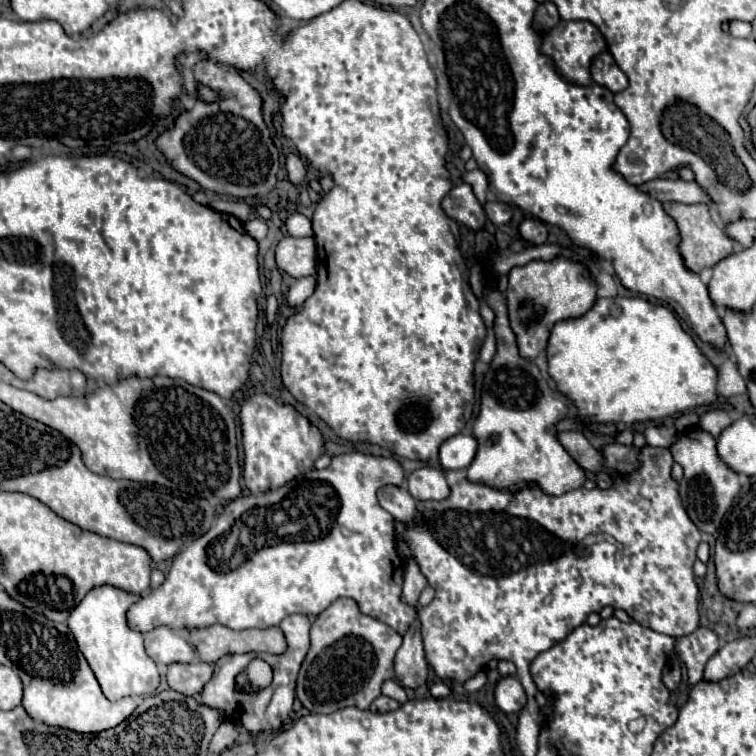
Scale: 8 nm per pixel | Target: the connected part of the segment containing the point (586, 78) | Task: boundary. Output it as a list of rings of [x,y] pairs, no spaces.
[[[561,21],[559,25],[555,25],[549,31],[549,35],[541,43],[541,53],[553,61],[553,67],[557,69],[557,73],[565,81],[581,85],[581,87],[591,83],[591,75],[589,75],[591,59],[605,49],[607,49],[607,43],[605,43],[603,35],[589,21]]]

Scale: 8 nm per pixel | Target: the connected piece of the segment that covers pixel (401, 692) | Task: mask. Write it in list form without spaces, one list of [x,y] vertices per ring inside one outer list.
[[[391,679],[385,681],[383,687],[381,687],[381,691],[383,691],[383,695],[387,695],[387,697],[399,701],[399,703],[407,701],[407,693],[405,693],[405,689],[397,681],[391,681]]]

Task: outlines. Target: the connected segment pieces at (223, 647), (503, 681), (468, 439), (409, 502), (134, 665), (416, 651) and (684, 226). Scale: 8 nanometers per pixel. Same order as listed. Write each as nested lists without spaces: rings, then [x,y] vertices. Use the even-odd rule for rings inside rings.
[[[207,627],[201,631],[189,631],[189,641],[197,647],[197,655],[205,663],[215,663],[225,653],[273,653],[287,651],[287,641],[279,627],[233,631],[229,627]]]
[[[501,677],[495,685],[495,703],[505,713],[519,713],[527,705],[525,691],[517,677]]]
[[[457,433],[449,437],[439,449],[439,461],[445,471],[449,469],[467,469],[475,457],[477,441],[473,435]]]
[[[385,485],[377,491],[377,501],[379,505],[389,511],[397,521],[405,521],[411,523],[413,515],[415,515],[415,501],[409,495],[409,491],[405,487],[397,487],[397,485]]]
[[[97,587],[71,611],[69,629],[93,669],[103,695],[109,701],[119,701],[131,695],[153,695],[159,687],[159,669],[143,649],[143,635],[131,631],[125,623],[125,611],[139,595],[129,595],[115,587]]]
[[[417,627],[409,629],[403,635],[403,645],[395,655],[395,675],[405,689],[417,689],[427,681],[429,669]]]
[[[665,203],[663,209],[675,219],[677,227],[679,227],[679,253],[683,257],[683,263],[689,271],[693,273],[701,273],[701,269],[705,267],[713,267],[717,265],[721,259],[729,257],[733,253],[733,245],[735,241],[725,233],[723,227],[719,227],[709,213],[709,205],[705,203],[695,203],[695,205],[685,205],[685,203]]]

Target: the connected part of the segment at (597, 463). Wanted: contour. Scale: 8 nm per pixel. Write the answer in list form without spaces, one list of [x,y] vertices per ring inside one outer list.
[[[569,431],[569,433],[559,433],[557,435],[559,443],[565,447],[565,451],[575,459],[577,465],[581,465],[585,471],[597,473],[601,469],[601,455],[597,453],[595,447],[585,439],[581,431]]]

